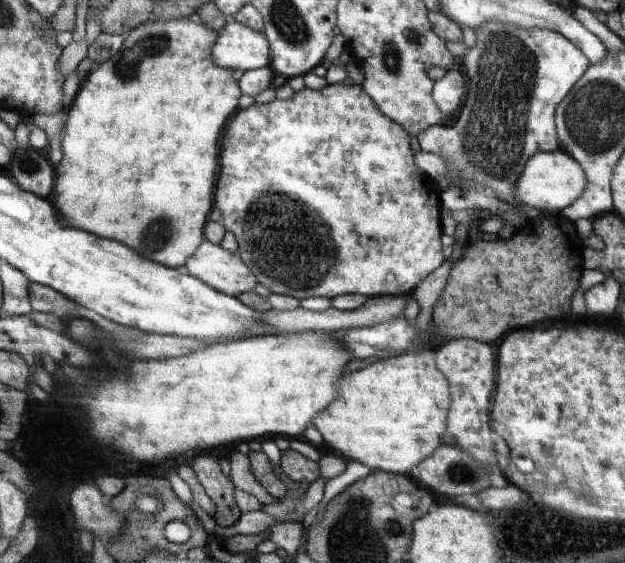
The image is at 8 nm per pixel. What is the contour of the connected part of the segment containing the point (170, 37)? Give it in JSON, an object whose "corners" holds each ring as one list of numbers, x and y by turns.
{"corners":[[184,17,170,20,157,20,145,22,124,35,121,50,101,63,87,74,80,85,75,98,67,108,67,122,63,128,61,145,62,160,54,166,55,186,53,186,53,203,63,211,63,219,71,223,71,227,83,227,85,231,95,231,95,235,103,235,105,239,119,239,121,243,127,243,129,247,135,247,141,255,147,255,147,259,155,259,157,263,163,263,167,267,183,268,185,262,193,254,197,253,199,245,202,245,203,227,206,227,207,215,213,207,213,187,219,171,219,137,225,129,225,123,229,117,237,111,241,105,239,85,233,79,235,71,217,67,213,59,213,47,216,45,219,31,197,21,196,17]]}

